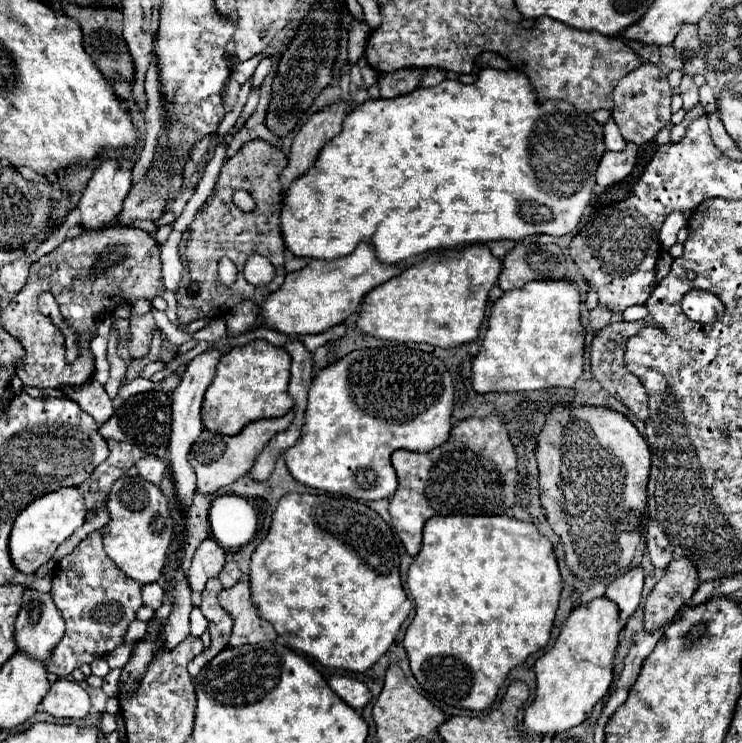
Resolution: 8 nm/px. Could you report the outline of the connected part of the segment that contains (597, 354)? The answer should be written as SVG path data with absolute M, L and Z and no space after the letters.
M646 320L614 322L614 324L608 324L602 330L598 330L598 334L596 334L594 342L592 342L592 352L590 352L592 374L602 384L602 388L606 388L616 400L626 404L638 418L646 420L646 416L648 416L648 394L646 394L642 382L634 374L630 374L626 370L626 366L624 366L624 348L626 348L626 342L628 342L626 328L630 328L630 324L632 324L632 336L634 336L638 330L642 330L646 326Z

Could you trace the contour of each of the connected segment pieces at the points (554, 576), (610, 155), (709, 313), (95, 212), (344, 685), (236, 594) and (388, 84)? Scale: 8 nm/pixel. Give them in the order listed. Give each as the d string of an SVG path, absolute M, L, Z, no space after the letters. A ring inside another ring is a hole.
M432 516L424 524L422 550L414 558L414 562L410 566L410 572L408 572L408 590L410 590L410 596L412 596L414 606L416 606L416 616L406 630L404 648L408 652L410 668L412 668L412 674L416 676L416 680L418 680L418 684L432 698L436 698L444 704L458 706L458 708L468 708L468 710L474 710L474 712L482 712L482 710L492 706L492 702L496 700L498 690L504 684L510 670L520 666L530 654L538 652L540 648L544 648L548 644L550 634L552 634L552 626L554 626L554 616L556 616L556 610L558 610L560 592L562 592L562 576L560 576L560 570L558 570L556 554L552 550L552 542L546 536L542 536L534 524L526 524L526 522L508 518L508 516Z
M632 142L624 148L624 152L606 150L604 156L600 158L600 164L596 170L596 184L602 188L608 188L608 186L624 180L636 166L636 154L638 154L638 148L632 146Z
M690 290L682 300L682 310L690 320L696 320L700 324L716 322L724 314L722 302L704 290Z
M116 156L116 158L106 158L94 172L94 176L90 178L88 186L86 186L86 192L84 196L80 198L78 202L78 208L82 212L82 228L86 232L90 230L100 230L100 228L106 228L106 226L112 226L114 220L118 218L120 210L122 210L122 202L132 186L132 168L134 168L134 162L130 158L122 158L122 156Z
M332 676L328 680L328 684L346 704L350 704L356 710L362 710L372 698L366 684L362 684L356 678L350 678L350 676Z
M240 580L236 586L224 590L218 596L218 600L220 606L226 612L230 612L234 618L234 630L227 647L238 646L238 644L258 644L278 638L274 626L258 616L256 604L252 602L248 580Z
M400 70L394 74L386 74L378 78L378 86L380 86L380 96L382 98L396 98L400 94L412 92L414 88L418 88L418 80L420 80L422 70Z

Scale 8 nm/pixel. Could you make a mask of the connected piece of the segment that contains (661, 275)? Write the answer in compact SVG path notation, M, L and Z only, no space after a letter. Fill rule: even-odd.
M665 253L659 258L656 266L656 276L659 281L664 279L668 275L671 270L672 262L673 258L668 253Z

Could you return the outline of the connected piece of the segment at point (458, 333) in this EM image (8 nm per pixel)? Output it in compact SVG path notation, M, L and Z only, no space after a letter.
M484 244L452 248L442 256L430 256L380 284L362 300L358 330L398 343L426 342L440 348L468 344L478 338L488 292L496 286L500 272L502 260Z

